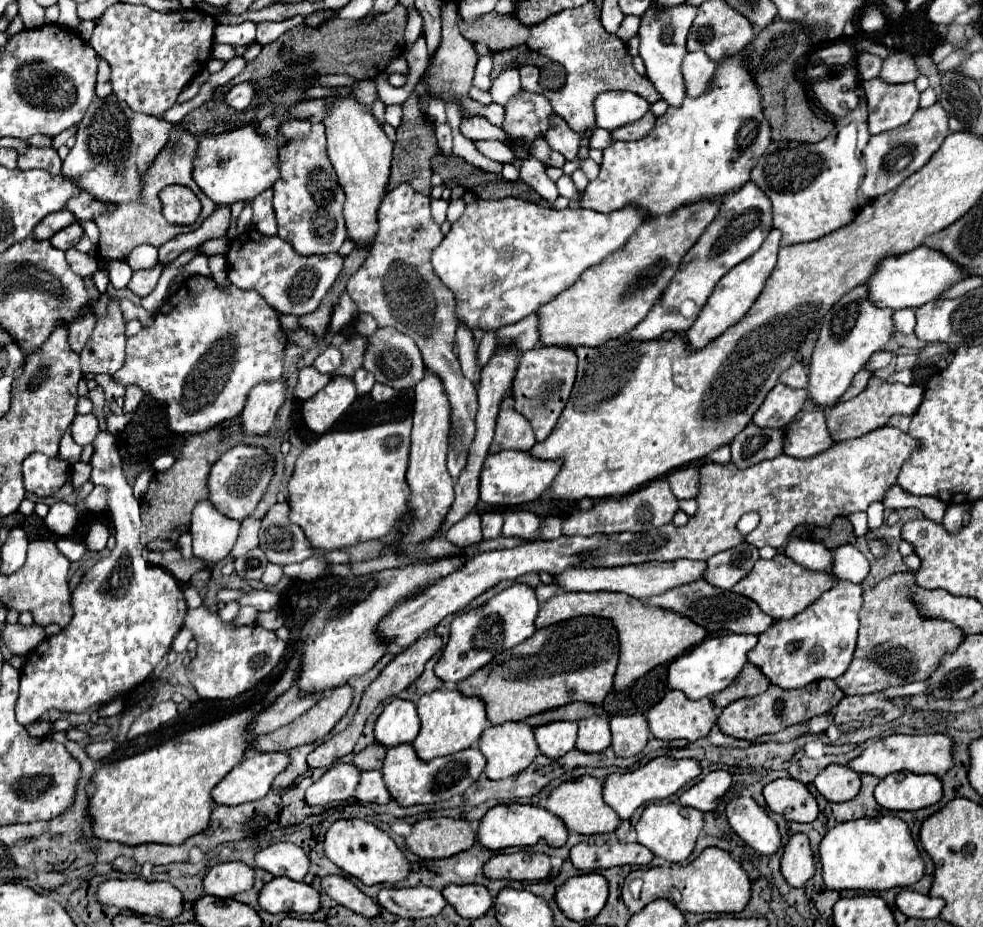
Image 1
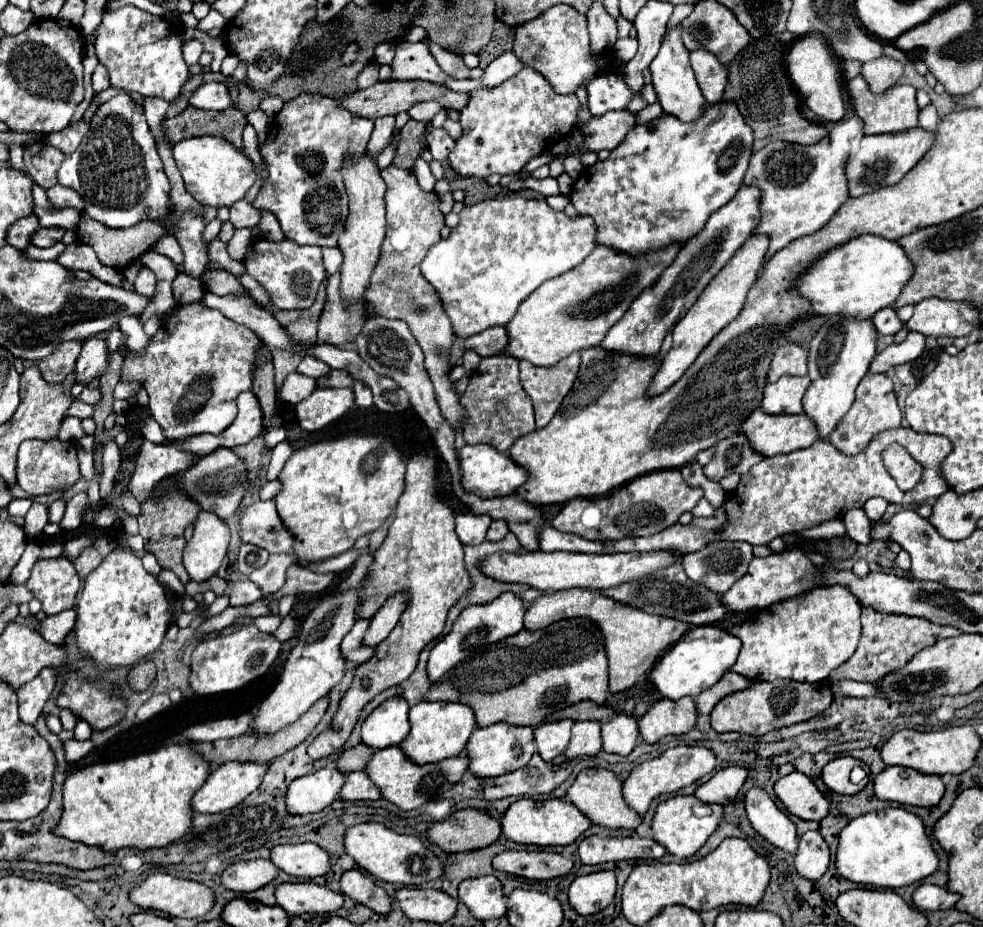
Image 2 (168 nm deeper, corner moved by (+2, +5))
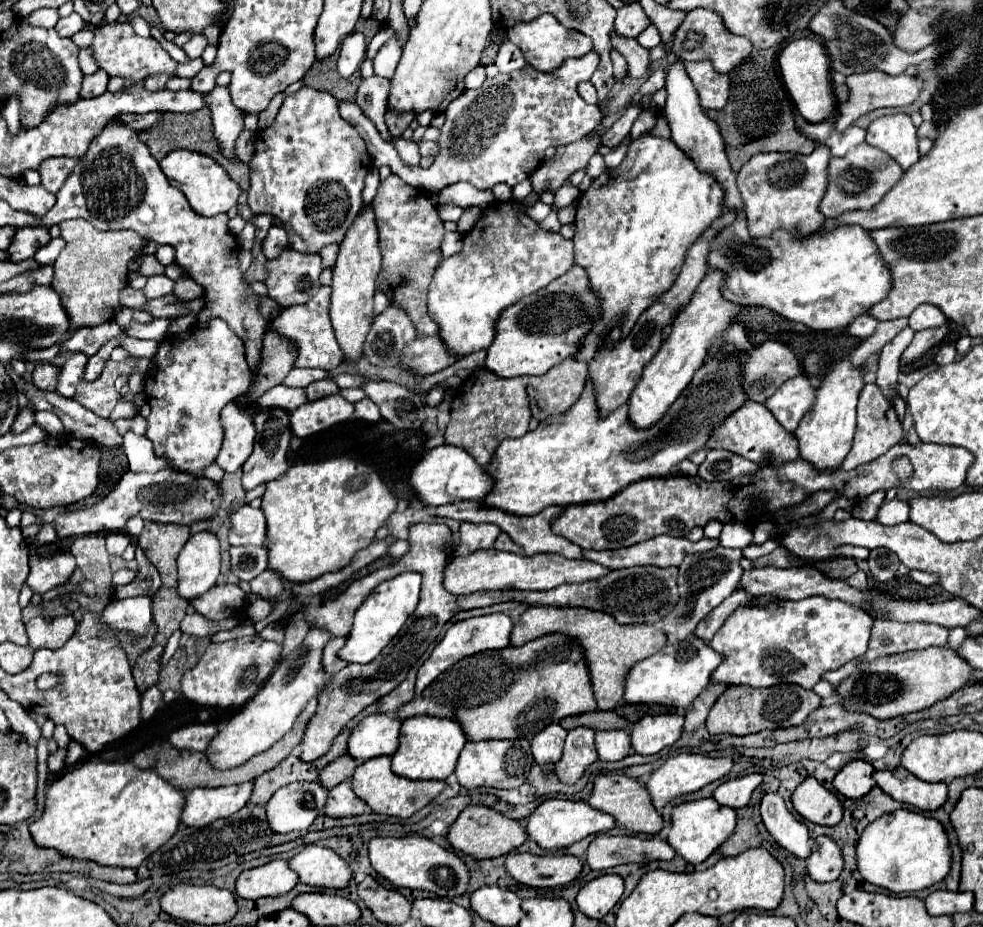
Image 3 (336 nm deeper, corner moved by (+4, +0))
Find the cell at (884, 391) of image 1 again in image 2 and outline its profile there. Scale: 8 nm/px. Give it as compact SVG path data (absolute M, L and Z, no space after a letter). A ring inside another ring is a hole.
M867 373L857 391L855 391L855 401L851 405L851 409L843 415L843 421L837 425L837 429L831 431L829 441L847 455L857 455L865 449L865 445L881 431L885 429L893 429L901 425L901 411L897 407L897 397L895 397L895 389L893 389L893 381L887 375L871 375Z

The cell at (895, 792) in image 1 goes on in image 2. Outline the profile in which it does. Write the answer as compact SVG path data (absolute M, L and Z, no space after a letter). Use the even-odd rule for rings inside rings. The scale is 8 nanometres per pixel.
M887 767L875 777L873 783L879 799L915 807L937 805L945 791L939 775L923 775L907 767Z

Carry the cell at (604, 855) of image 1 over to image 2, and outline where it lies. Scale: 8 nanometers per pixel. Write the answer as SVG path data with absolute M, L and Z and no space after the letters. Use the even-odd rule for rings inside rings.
M597 835L585 837L579 843L579 859L585 865L597 865L607 861L623 859L643 859L643 857L663 857L665 847L649 837L623 837L623 839L603 839Z

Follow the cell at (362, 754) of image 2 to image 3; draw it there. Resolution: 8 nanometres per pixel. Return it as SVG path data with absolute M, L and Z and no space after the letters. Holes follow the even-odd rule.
M347 754L341 756L341 758L337 758L337 760L333 760L319 774L321 786L327 786L327 790L331 790L333 786L337 786L337 784L341 784L345 780L349 782L355 766L357 766L357 762L351 756L347 756Z

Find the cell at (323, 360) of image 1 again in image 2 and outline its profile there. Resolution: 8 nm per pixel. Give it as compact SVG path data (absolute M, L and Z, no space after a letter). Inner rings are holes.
M305 355L305 357L301 359L301 363L299 363L297 371L299 371L299 373L303 373L303 375L309 375L309 377L319 379L319 377L323 377L323 375L329 371L329 365L327 365L327 363L323 363L323 361L319 361L319 359L315 359L315 357Z

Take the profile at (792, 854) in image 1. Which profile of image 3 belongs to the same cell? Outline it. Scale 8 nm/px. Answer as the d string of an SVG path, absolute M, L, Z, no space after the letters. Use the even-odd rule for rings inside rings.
M819 836L813 842L813 852L807 858L807 872L815 882L831 882L839 878L843 872L843 854L833 838Z

